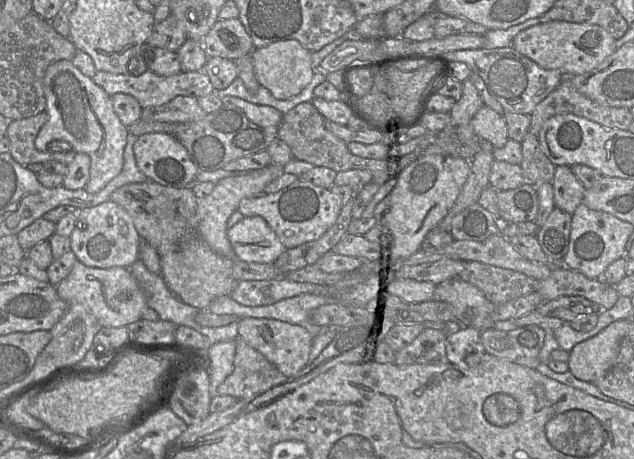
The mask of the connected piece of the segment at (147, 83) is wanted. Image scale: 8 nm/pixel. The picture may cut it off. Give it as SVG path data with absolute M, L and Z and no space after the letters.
M148 69L139 76L97 71L92 77L92 80L109 95L124 93L133 96L137 99L142 109L146 107L160 106L177 96L199 98L215 92L215 88L209 77L203 71L180 71L178 74L172 76L159 76Z

